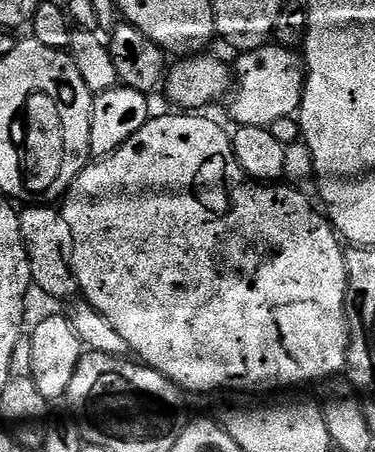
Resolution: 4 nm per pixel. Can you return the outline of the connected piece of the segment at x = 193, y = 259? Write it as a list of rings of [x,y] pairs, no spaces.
[[[176,114],[180,115],[160,115],[157,119],[156,116],[149,118],[148,123],[142,125],[142,129],[138,129],[138,133],[134,133],[134,137],[130,137],[130,141],[123,143],[113,155],[106,155],[89,162],[88,166],[84,168],[84,172],[73,181],[72,188],[69,189],[68,194],[64,196],[62,200],[62,214],[66,225],[70,225],[70,233],[72,234],[72,272],[76,278],[79,294],[90,305],[94,305],[94,309],[98,309],[98,313],[102,313],[102,317],[106,317],[106,321],[110,321],[110,325],[114,325],[114,330],[125,339],[129,352],[143,366],[154,368],[155,371],[162,373],[169,381],[188,393],[191,393],[191,391],[220,391],[223,387],[228,386],[232,386],[236,391],[280,391],[283,387],[300,387],[303,383],[316,383],[319,379],[328,379],[331,375],[338,374],[339,371],[341,374],[348,365],[348,308],[350,304],[348,301],[346,251],[342,246],[340,236],[336,233],[336,228],[321,214],[317,204],[309,196],[302,194],[301,191],[297,191],[295,187],[289,185],[261,185],[256,180],[249,179],[244,174],[242,165],[238,165],[238,161],[234,157],[231,134],[227,130],[224,132],[214,120],[207,119],[204,116],[207,114]]]

